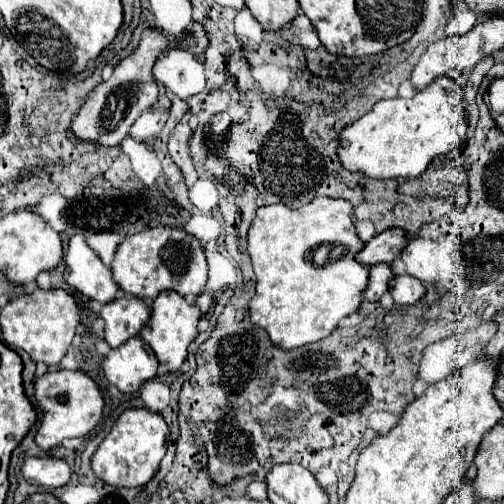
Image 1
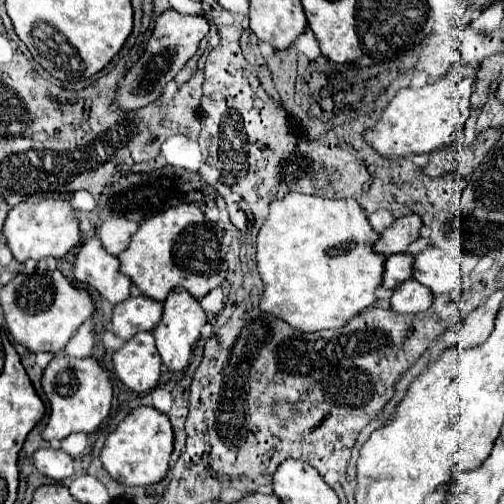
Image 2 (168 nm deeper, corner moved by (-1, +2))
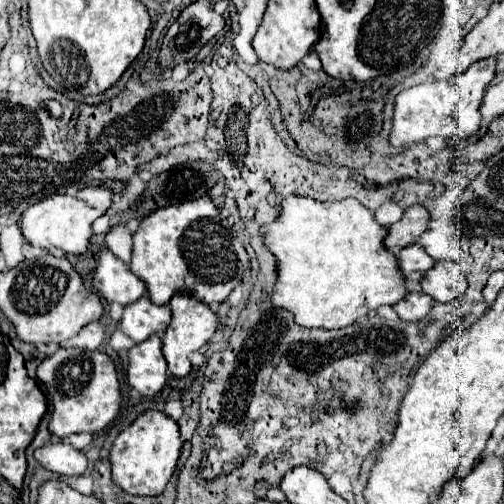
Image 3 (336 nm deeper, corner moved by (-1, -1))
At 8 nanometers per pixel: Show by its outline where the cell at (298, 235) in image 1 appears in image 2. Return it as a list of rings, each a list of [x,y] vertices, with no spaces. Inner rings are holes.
[[[290,193],[280,201],[272,201],[270,215],[256,239],[258,273],[264,281],[260,311],[286,321],[290,327],[296,327],[296,331],[314,333],[322,329],[340,329],[346,321],[376,301],[374,291],[382,283],[386,259],[372,251],[376,239],[378,233],[372,231],[366,213],[356,199],[326,199]]]

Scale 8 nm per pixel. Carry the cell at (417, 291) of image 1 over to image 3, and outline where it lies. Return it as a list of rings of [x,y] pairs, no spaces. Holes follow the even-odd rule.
[[[410,292],[406,298],[402,298],[400,302],[394,304],[394,310],[398,312],[400,320],[406,320],[406,322],[418,322],[420,318],[424,318],[430,308],[432,308],[434,300],[424,294],[424,292]]]

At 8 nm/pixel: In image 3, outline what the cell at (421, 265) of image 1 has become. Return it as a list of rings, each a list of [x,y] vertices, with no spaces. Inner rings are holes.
[[[452,260],[436,262],[436,266],[422,278],[422,292],[432,296],[436,302],[452,302],[454,298],[464,296],[466,276]]]

